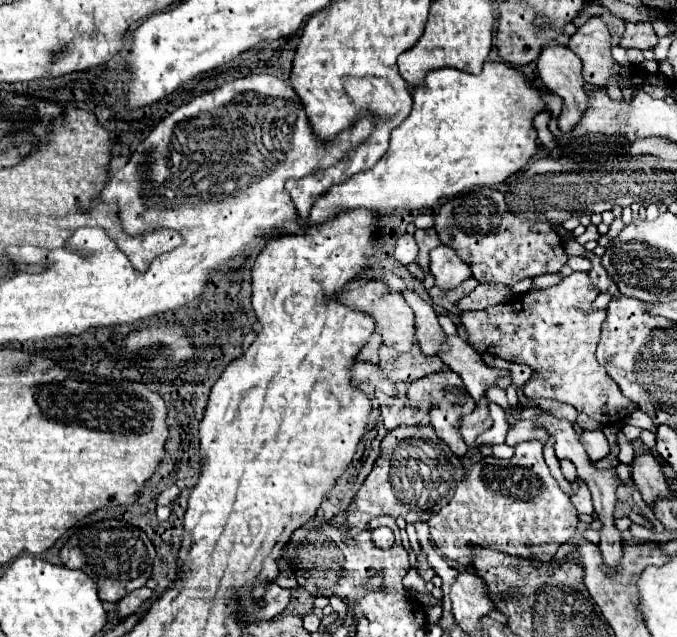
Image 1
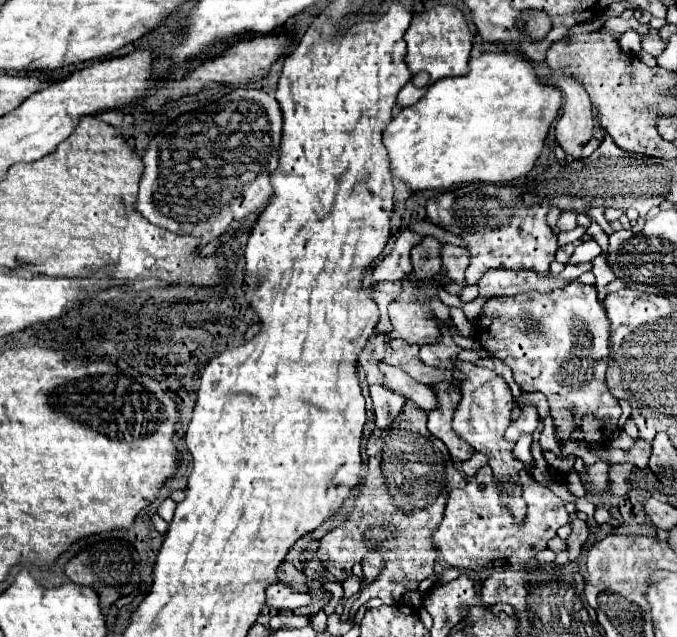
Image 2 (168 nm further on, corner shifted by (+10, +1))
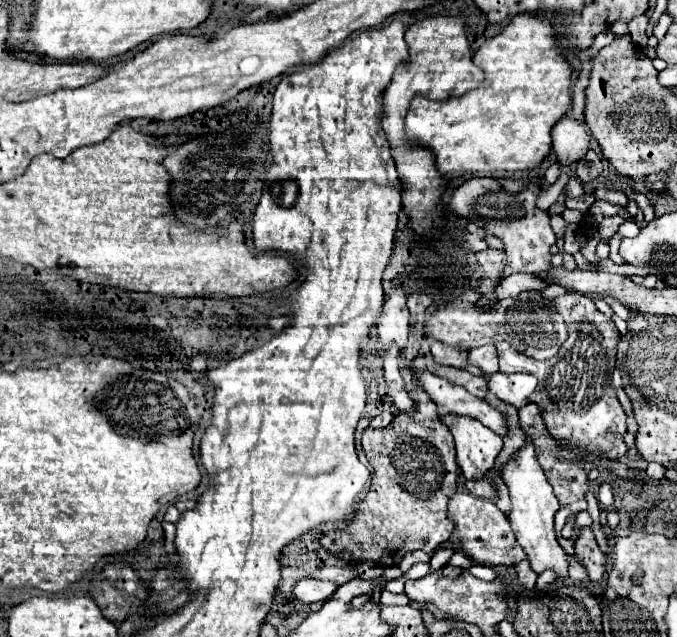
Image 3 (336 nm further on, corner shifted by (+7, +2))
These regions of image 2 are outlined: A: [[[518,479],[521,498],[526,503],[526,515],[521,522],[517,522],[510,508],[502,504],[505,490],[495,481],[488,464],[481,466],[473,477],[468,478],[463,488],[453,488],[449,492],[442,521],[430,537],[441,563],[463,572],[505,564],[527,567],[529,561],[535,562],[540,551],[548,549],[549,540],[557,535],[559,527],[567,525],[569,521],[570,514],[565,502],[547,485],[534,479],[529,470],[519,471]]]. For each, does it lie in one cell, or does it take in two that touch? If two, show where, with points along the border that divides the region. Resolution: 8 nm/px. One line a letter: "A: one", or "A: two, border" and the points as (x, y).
A: one

